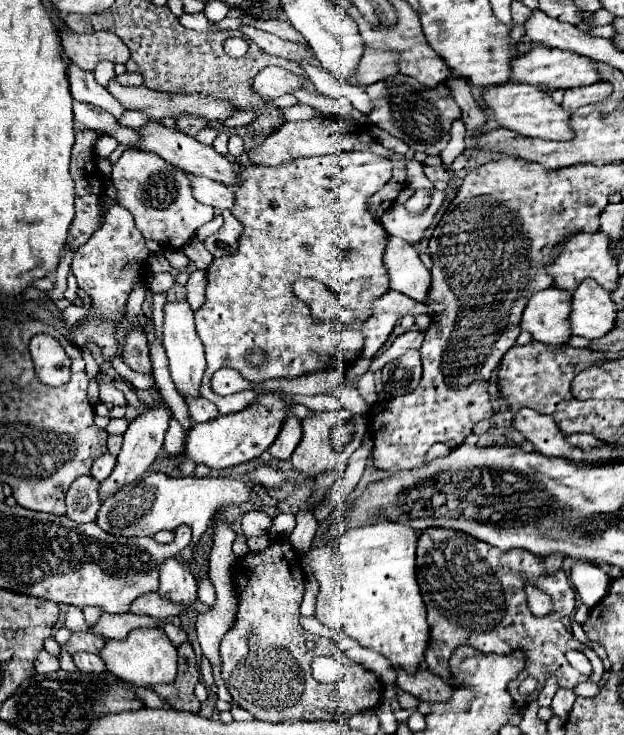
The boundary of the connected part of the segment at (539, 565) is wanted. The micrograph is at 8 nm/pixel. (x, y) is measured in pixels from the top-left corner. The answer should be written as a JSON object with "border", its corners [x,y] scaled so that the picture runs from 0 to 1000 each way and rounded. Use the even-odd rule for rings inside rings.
{"border":[[[691,718],[691,724],[675,724],[671,737],[668,737],[668,789],[675,797],[675,808],[678,808],[678,819],[684,824],[684,846],[691,854],[691,873],[688,882],[681,887],[681,901],[684,909],[700,917],[704,922],[710,922],[716,931],[729,931],[723,909],[720,909],[720,895],[729,887],[732,879],[758,879],[761,884],[771,887],[790,887],[790,890],[819,890],[825,884],[835,884],[841,890],[841,906],[838,914],[829,917],[825,928],[835,928],[845,920],[861,922],[867,931],[877,925],[877,920],[893,917],[896,920],[896,936],[921,936],[931,928],[960,928],[966,914],[963,914],[963,903],[960,895],[954,895],[954,887],[944,884],[938,876],[925,873],[918,868],[915,860],[909,860],[909,854],[899,849],[902,838],[912,838],[921,830],[921,805],[912,797],[909,781],[902,776],[883,778],[877,781],[870,759],[851,754],[848,748],[816,748],[816,751],[803,751],[793,743],[774,740],[771,735],[761,735],[742,724],[729,724],[729,721],[710,721],[710,718]],[[835,789],[854,789],[854,795],[870,803],[873,808],[883,811],[886,816],[886,833],[877,838],[857,838],[848,824],[845,824],[845,814],[841,814],[841,792]],[[909,884],[928,884],[934,887],[944,901],[950,903],[950,914],[947,917],[931,917],[921,909],[915,909],[915,903],[905,895]]]}

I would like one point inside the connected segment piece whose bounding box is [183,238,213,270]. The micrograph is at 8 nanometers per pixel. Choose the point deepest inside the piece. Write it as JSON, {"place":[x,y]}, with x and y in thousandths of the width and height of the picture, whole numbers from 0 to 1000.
{"place":[313,340]}

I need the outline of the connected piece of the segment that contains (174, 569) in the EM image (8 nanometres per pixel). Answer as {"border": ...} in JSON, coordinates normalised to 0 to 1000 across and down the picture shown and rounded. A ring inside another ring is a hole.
{"border":[[[277,756],[258,770],[255,781],[258,797],[252,805],[277,822],[309,827],[309,822],[316,819],[316,789],[303,778],[300,767],[290,765],[284,756]]]}

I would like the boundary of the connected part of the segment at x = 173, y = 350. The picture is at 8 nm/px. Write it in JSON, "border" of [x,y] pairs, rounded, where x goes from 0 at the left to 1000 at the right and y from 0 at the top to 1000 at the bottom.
{"border":[[[277,408],[277,411],[264,411],[261,427],[264,427],[261,430],[261,471],[268,476],[277,520],[287,536],[319,541],[319,522],[329,506],[329,482],[325,482],[325,468],[313,452],[309,422],[303,419],[300,408]]]}

